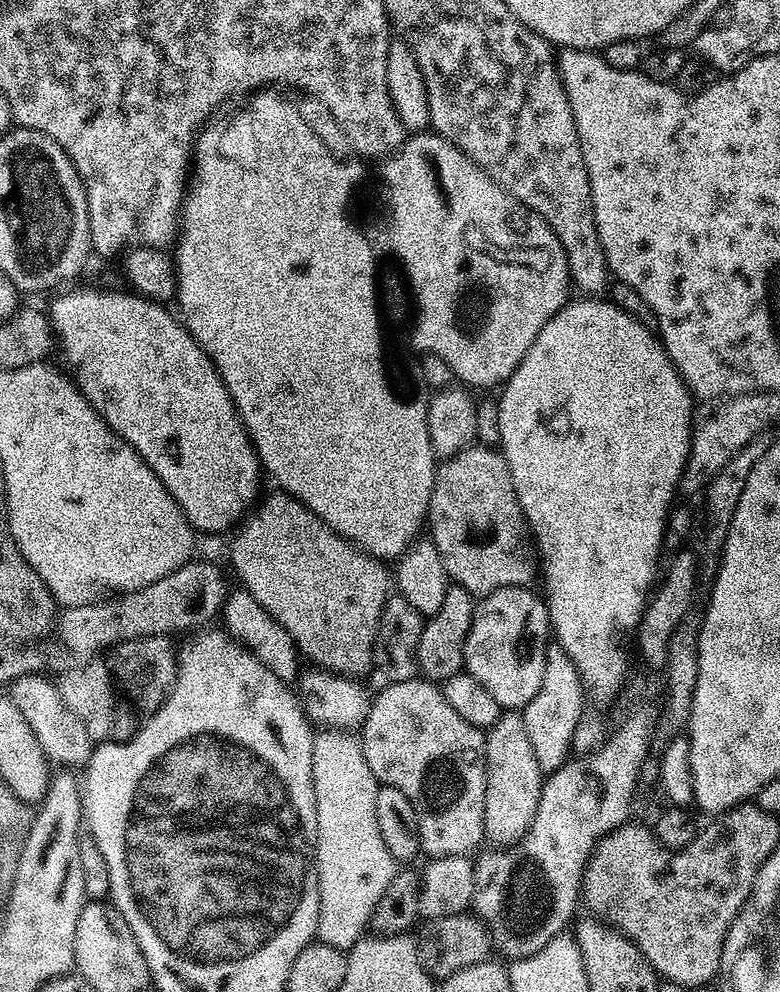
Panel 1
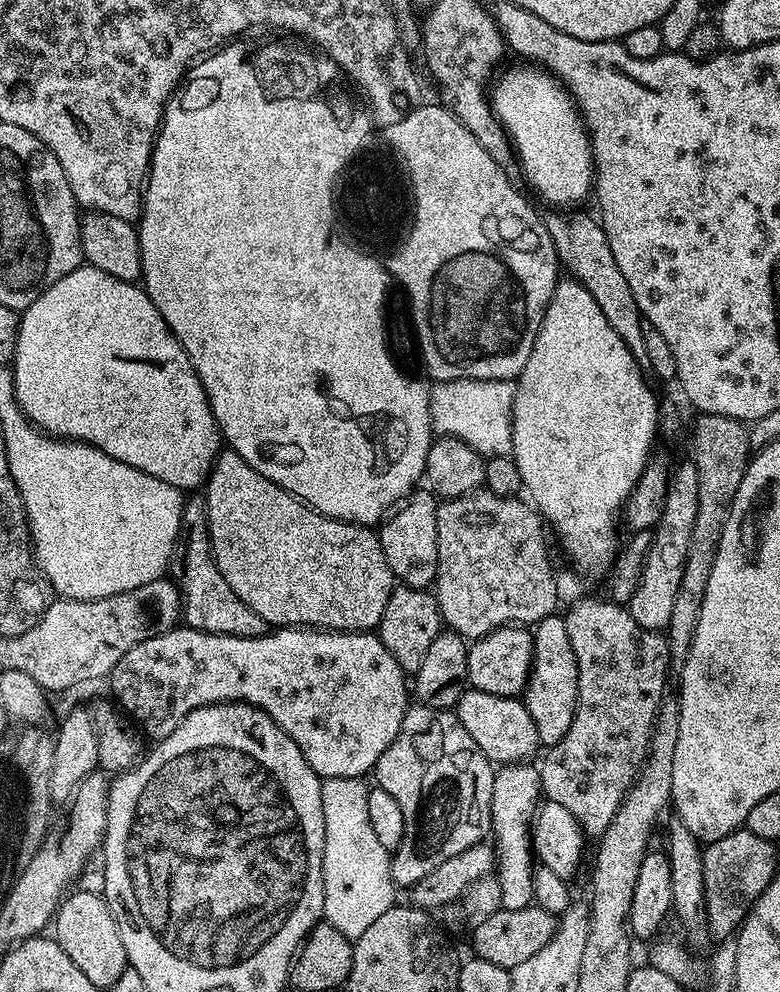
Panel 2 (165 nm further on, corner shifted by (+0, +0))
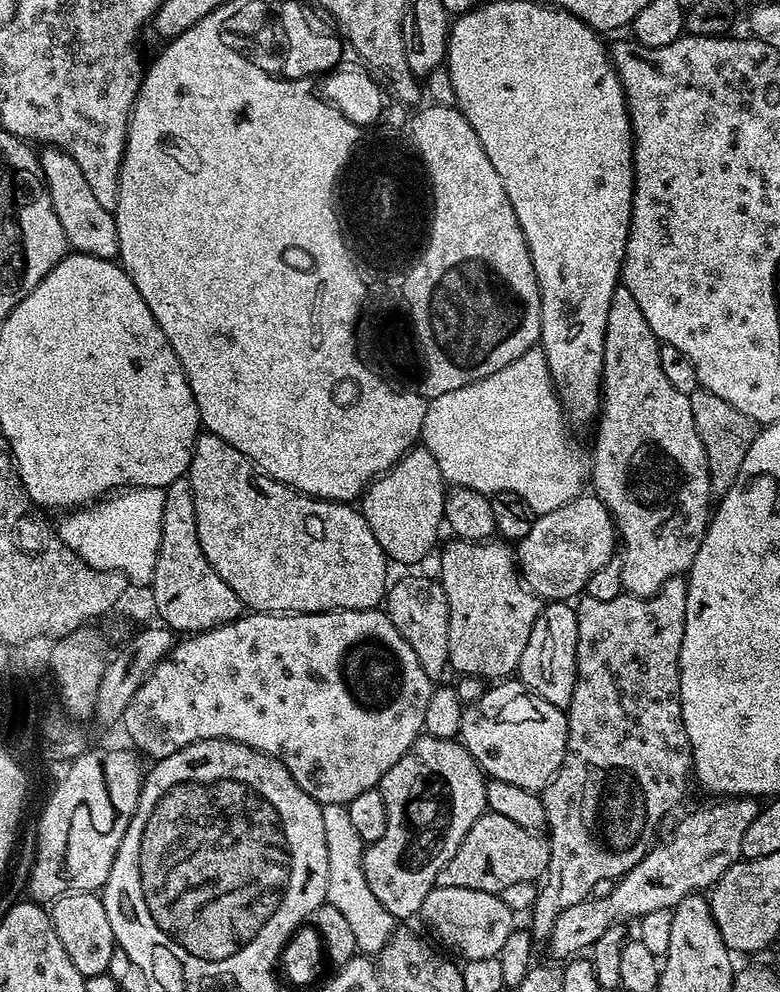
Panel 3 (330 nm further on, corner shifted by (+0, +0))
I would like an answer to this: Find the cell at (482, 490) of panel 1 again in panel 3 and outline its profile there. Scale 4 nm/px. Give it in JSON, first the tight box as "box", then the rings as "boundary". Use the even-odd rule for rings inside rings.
{"box":[438,538,542,682],"boundary":[[[496,538],[483,542],[453,539],[451,543],[440,556],[438,573],[450,610],[451,671],[479,676],[485,682],[503,681],[520,667],[522,650],[526,650],[542,601],[524,583],[515,551],[507,543]]]}

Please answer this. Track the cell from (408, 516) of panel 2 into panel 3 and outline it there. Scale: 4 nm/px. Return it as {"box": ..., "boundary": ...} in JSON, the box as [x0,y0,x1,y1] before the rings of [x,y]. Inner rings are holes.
{"box":[364,446,446,564],"boundary":[[[423,446],[405,452],[391,470],[364,489],[364,517],[389,561],[416,564],[431,554],[444,524],[445,495],[446,481],[442,470],[438,470],[434,454],[427,452]]]}

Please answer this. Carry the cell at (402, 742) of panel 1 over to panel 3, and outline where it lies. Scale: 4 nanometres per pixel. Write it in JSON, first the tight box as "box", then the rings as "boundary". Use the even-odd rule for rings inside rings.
{"box":[364,734,488,922],"boundary":[[[421,734],[410,750],[406,750],[406,754],[402,754],[402,758],[398,758],[390,770],[386,770],[378,787],[382,802],[386,802],[386,834],[382,834],[378,842],[365,847],[364,873],[374,898],[378,898],[378,902],[386,906],[386,910],[390,910],[397,921],[404,922],[407,916],[415,917],[419,913],[426,894],[430,894],[432,888],[437,886],[436,879],[442,866],[454,858],[470,826],[474,826],[474,822],[484,815],[488,806],[488,780],[463,743]]]}

